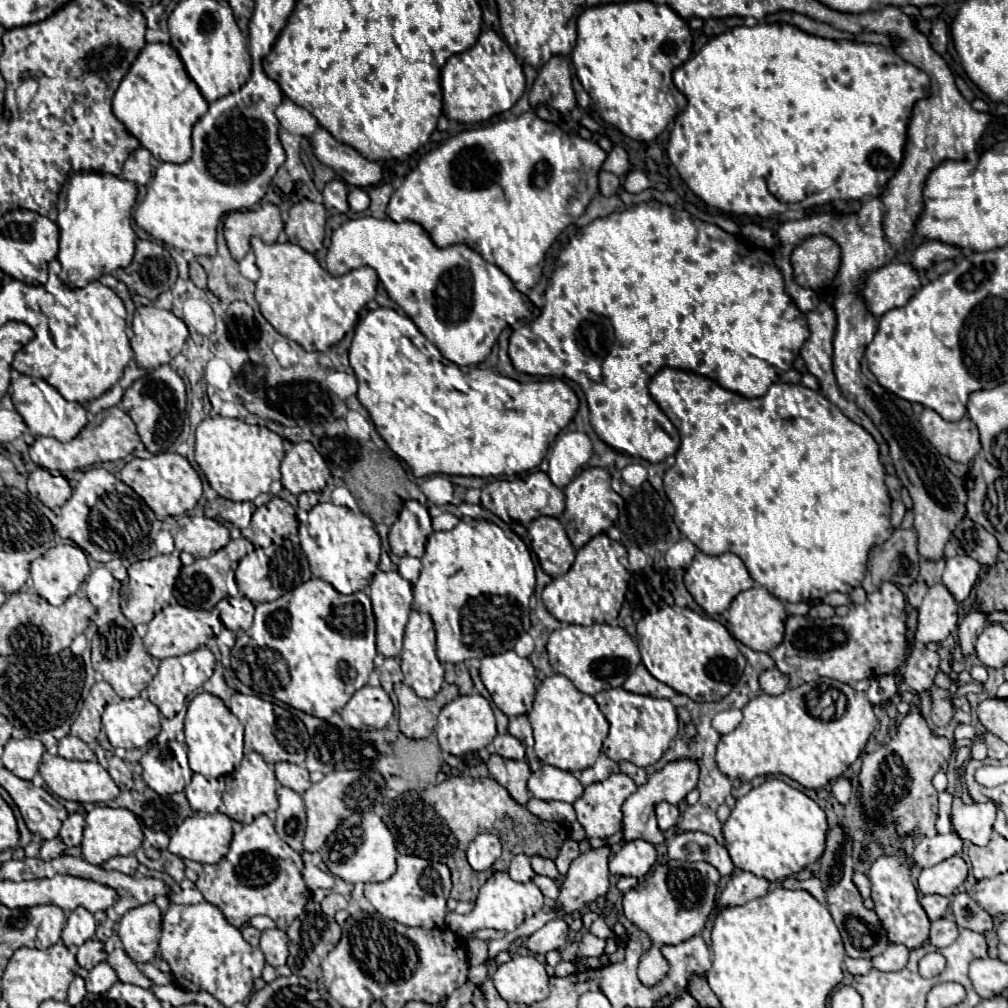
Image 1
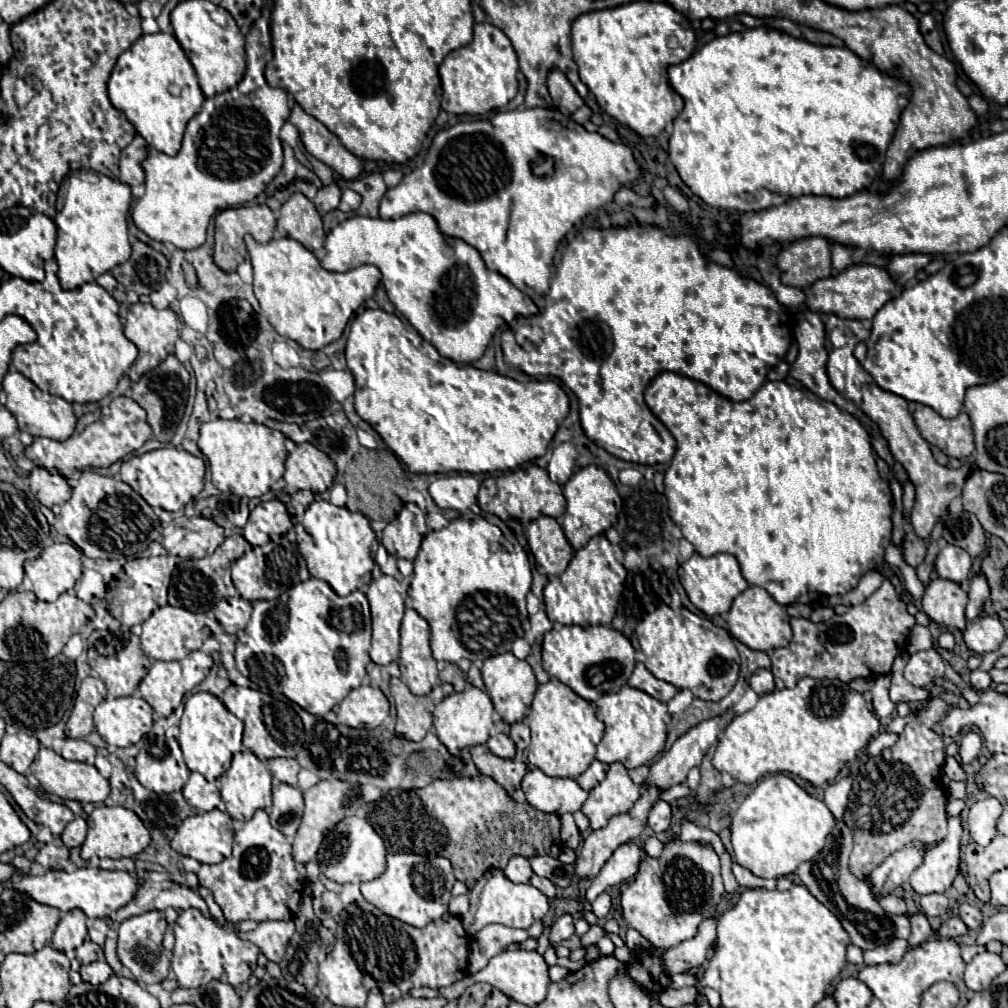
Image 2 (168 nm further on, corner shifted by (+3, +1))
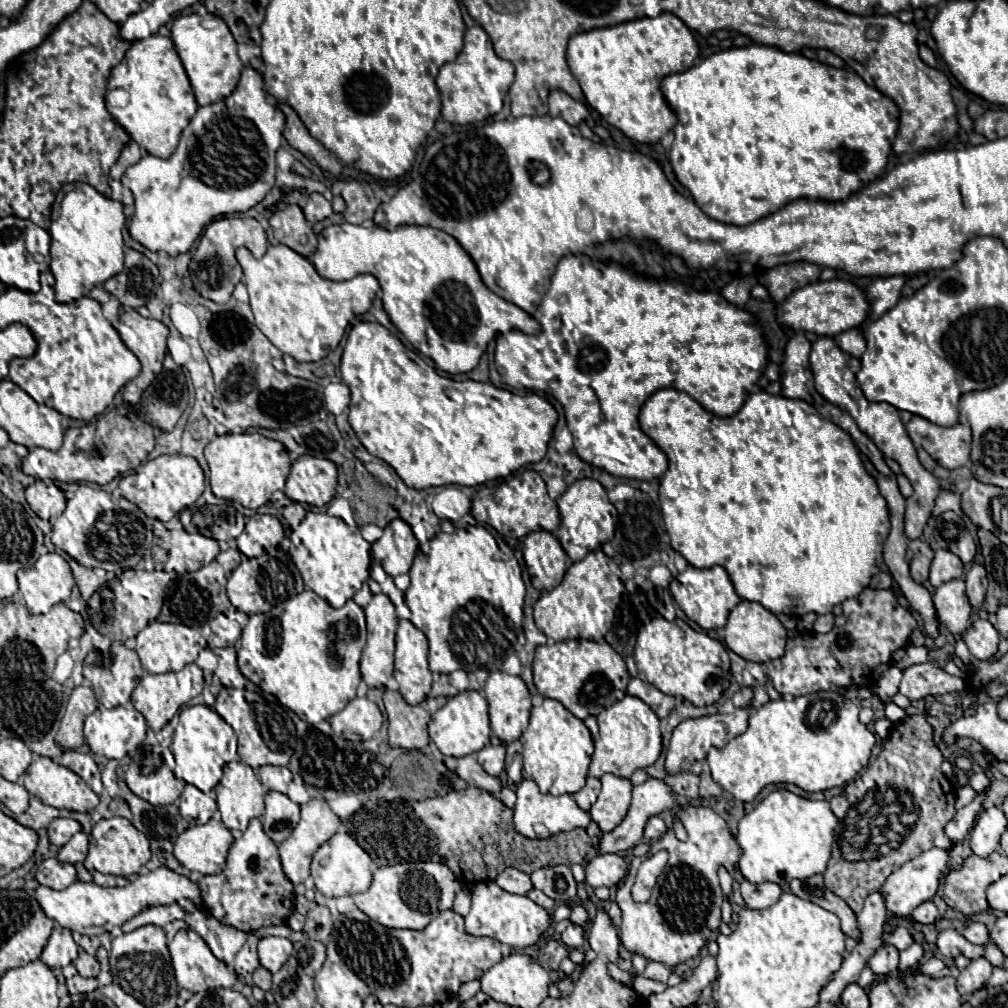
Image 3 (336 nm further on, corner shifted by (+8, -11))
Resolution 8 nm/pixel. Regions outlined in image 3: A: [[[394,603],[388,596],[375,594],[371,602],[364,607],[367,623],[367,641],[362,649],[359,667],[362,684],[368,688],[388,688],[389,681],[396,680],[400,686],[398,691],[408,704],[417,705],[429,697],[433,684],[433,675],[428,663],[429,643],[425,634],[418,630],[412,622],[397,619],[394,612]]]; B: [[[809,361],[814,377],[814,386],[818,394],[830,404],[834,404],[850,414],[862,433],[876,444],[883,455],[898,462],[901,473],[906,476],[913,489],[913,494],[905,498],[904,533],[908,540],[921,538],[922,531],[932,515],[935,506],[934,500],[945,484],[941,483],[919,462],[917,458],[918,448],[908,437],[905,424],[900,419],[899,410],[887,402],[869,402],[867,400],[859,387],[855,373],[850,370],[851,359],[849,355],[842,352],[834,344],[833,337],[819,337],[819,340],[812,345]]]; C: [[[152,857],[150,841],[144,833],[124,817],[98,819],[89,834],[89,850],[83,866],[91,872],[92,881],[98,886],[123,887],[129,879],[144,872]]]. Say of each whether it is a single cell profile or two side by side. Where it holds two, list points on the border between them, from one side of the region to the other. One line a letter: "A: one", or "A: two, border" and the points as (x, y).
A: two, border (399, 619), (393, 636), (394, 659), (392, 679)
B: one
C: two, border (91, 872), (95, 869), (101, 873), (121, 875), (128, 879)

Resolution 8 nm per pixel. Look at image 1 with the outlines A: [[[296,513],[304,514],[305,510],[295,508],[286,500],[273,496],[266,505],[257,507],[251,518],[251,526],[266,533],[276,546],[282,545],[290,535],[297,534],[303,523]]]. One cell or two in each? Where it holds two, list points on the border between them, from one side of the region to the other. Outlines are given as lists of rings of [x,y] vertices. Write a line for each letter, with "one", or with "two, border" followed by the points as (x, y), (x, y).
A: one

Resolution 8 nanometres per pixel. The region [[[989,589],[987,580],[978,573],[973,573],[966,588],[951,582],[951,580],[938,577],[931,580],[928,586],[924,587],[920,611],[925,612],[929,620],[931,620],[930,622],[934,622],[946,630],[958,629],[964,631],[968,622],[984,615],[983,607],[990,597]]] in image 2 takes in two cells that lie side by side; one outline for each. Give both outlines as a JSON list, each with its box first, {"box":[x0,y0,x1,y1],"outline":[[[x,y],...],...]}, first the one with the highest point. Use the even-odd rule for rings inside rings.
[{"box":[965,573,989,622],"outline":[[[973,573],[967,583],[968,601],[965,607],[966,621],[971,622],[976,620],[979,616],[984,615],[983,607],[985,602],[988,601],[989,586],[987,580],[978,573]]]},{"box":[920,577,968,630],"outline":[[[938,577],[924,587],[920,611],[925,612],[930,622],[946,630],[966,628],[965,607],[968,601],[967,588],[951,580]]]}]

